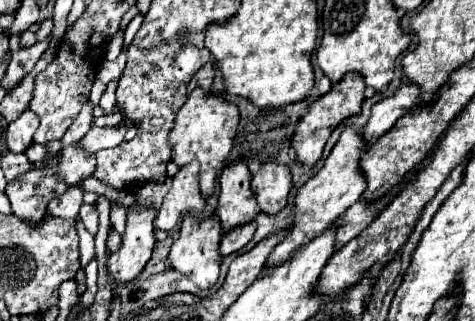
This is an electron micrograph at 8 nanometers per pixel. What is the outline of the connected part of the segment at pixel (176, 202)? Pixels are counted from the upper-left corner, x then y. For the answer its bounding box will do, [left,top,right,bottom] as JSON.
[154,161,204,231]

